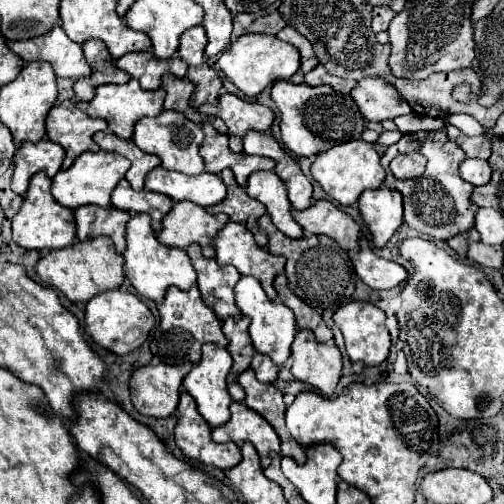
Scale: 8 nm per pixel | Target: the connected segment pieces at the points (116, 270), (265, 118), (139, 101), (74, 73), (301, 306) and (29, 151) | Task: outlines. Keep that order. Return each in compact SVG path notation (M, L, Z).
M97 237L89 241L79 241L75 245L49 251L39 259L35 265L37 275L41 281L55 291L63 293L69 301L79 303L79 301L89 301L101 291L109 289L119 289L123 283L123 255L115 251L115 245L109 237Z
M233 93L221 95L215 105L201 105L199 111L225 121L229 127L229 147L233 153L243 151L243 137L247 131L267 131L275 119L269 107L243 101Z
M131 79L125 85L99 85L93 101L89 103L87 115L89 117L101 117L109 123L109 129L121 137L121 139L131 139L133 127L139 119L143 117L157 117L163 109L163 99L165 99L165 89L155 89L155 91L145 91L141 89L137 79Z
M55 25L53 31L27 41L9 41L9 49L23 61L47 61L57 77L89 77L91 69L83 57L81 45L73 43L67 33Z
M281 273L281 275L275 277L275 289L277 289L279 299L295 313L295 321L297 321L297 327L299 327L299 329L309 329L309 331L313 331L319 343L327 343L327 341L333 337L333 333L331 333L331 329L325 325L323 317L321 317L313 307L309 307L307 303L303 303L295 293L291 293L291 289L287 287L287 277L285 277L285 273Z
M43 139L37 143L31 143L31 141L23 143L23 147L13 157L15 173L13 173L11 189L17 195L25 195L29 187L29 179L37 171L47 171L47 175L53 177L61 169L63 157L65 157L65 151L61 149L61 145L49 139Z

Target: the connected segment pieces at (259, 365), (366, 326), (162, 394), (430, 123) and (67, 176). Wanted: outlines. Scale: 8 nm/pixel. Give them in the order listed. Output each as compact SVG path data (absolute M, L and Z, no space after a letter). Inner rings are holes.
M255 353L251 367L255 369L257 379L259 379L261 383L273 383L273 381L277 379L277 371L279 371L279 367L277 367L267 355Z
M351 301L335 311L333 321L345 337L345 349L351 361L363 361L365 365L379 365L387 359L391 347L391 335L385 329L385 313L379 307L363 301Z
M191 363L181 365L145 365L131 375L133 407L141 415L169 417L179 403L183 377L191 371Z
M409 113L409 115L403 115L403 117L397 117L395 119L397 127L401 133L415 133L415 131L439 131L447 125L445 119L441 117L429 117L429 115L415 115L415 113Z
M87 151L87 153L79 155L69 169L59 171L53 177L51 193L61 205L70 209L77 209L77 207L88 204L111 207L111 191L125 177L129 167L131 167L131 161L117 155L117 153L109 153L109 151L91 153L91 151Z

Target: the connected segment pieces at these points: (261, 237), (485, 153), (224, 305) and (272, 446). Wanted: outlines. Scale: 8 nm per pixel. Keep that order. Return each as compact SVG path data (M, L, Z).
M223 169L219 173L219 177L227 185L227 197L217 205L207 207L207 211L209 213L225 213L225 215L229 215L231 221L245 225L253 233L257 245L267 247L267 233L261 231L259 225L257 225L257 219L265 213L265 205L261 201L255 201L253 197L249 197L245 193L245 189L237 185L231 169Z
M449 125L445 131L451 141L457 141L461 145L461 149L467 153L467 157L487 159L491 155L491 139L489 137L467 137L453 125Z
M197 243L187 247L187 255L197 271L197 287L205 305L209 305L221 321L227 317L239 319L241 311L235 305L233 293L235 283L241 279L237 269L233 269L231 265L221 267L215 259L205 259Z
M233 401L231 403L231 419L213 429L213 441L227 443L233 441L237 445L243 445L245 441L251 441L261 457L261 467L265 469L271 463L269 453L279 453L279 437L275 429L257 413L251 411L247 405Z

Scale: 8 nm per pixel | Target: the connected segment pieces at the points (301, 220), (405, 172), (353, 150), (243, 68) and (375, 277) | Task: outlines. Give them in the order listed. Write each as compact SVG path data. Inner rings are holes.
M321 199L303 211L293 209L293 219L305 233L327 235L335 239L345 251L359 249L359 225L331 201Z
M417 151L407 155L397 155L391 161L391 171L397 179L415 179L425 171L425 157L421 157L421 153Z
M353 139L347 143L339 143L329 151L323 151L315 157L311 165L311 177L323 187L323 191L335 199L339 205L353 205L359 199L359 193L365 189L377 189L383 185L385 169L379 163L379 155L373 143L363 139Z
M245 33L221 53L217 63L235 87L239 87L247 97L253 97L267 85L279 79L289 79L299 69L299 51L285 41L279 41L275 35Z
M365 241L361 243L359 251L351 253L351 263L359 279L371 289L393 289L407 279L405 267L375 255Z

